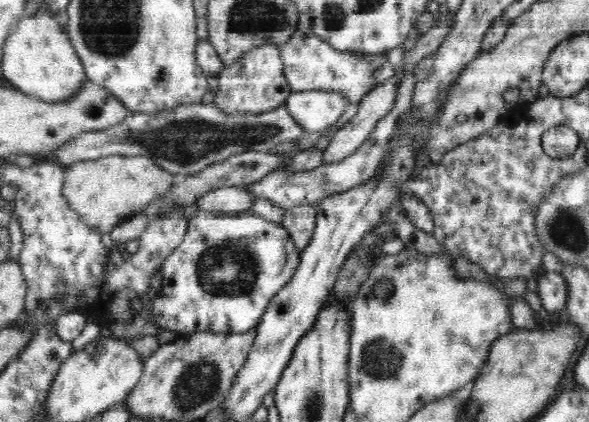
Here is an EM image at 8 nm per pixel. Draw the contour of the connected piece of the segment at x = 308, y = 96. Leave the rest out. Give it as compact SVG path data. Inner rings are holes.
M314 90L306 93L292 91L285 107L305 133L320 133L336 124L348 104L346 96L339 91Z

